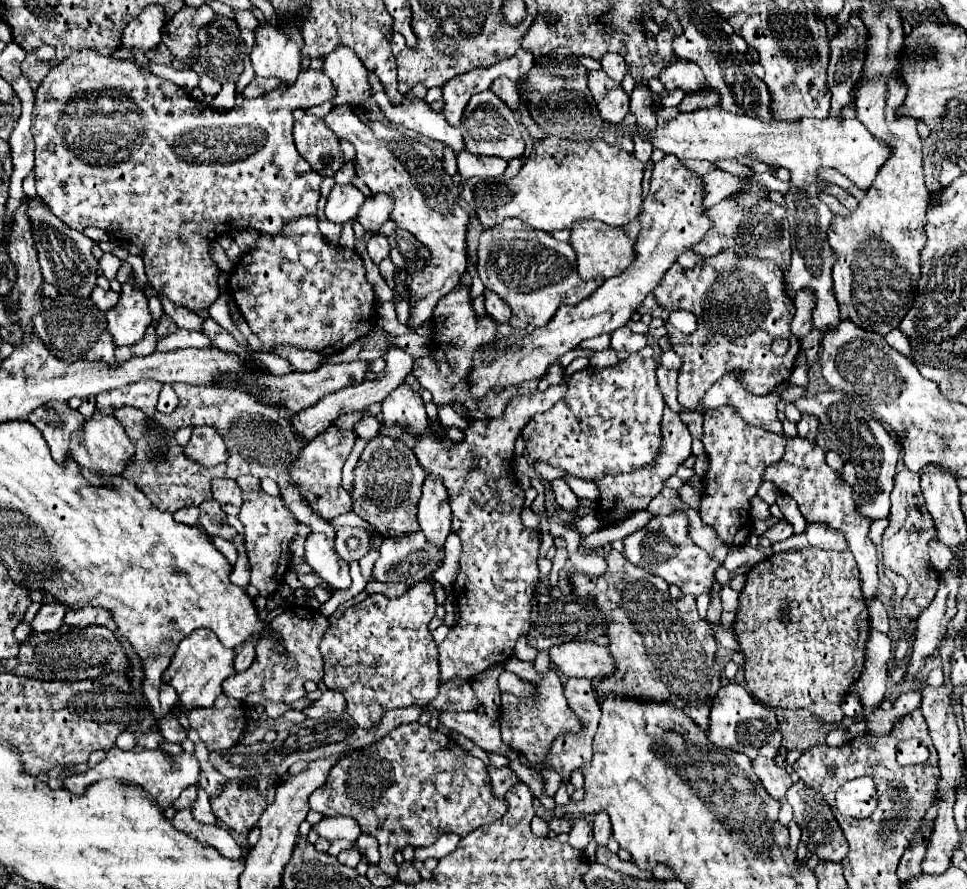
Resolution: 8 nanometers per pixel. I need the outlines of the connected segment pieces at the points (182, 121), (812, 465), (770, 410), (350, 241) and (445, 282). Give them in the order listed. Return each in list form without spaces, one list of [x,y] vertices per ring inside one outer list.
[[[82,50],[82,52],[68,56],[58,66],[54,66],[48,72],[48,76],[44,78],[44,82],[40,84],[40,88],[36,90],[36,96],[38,96],[38,108],[34,108],[32,134],[34,134],[34,144],[36,144],[36,168],[34,168],[34,172],[36,172],[38,196],[50,206],[52,214],[58,216],[70,228],[82,232],[88,226],[96,226],[96,228],[110,232],[112,236],[116,236],[118,240],[122,240],[126,244],[136,244],[138,248],[142,248],[144,250],[146,276],[148,276],[150,286],[154,288],[156,294],[166,296],[168,300],[172,300],[178,306],[190,308],[194,312],[202,312],[202,310],[208,310],[212,306],[212,302],[218,298],[218,294],[220,294],[220,288],[218,288],[220,268],[210,258],[210,246],[220,234],[224,234],[228,230],[242,230],[242,228],[254,228],[254,230],[260,230],[264,234],[276,234],[276,232],[282,232],[282,228],[292,218],[316,214],[322,176],[318,172],[314,172],[310,168],[310,164],[306,164],[306,160],[302,160],[302,156],[298,156],[298,150],[294,148],[292,112],[300,106],[324,104],[326,100],[334,98],[334,86],[330,84],[330,80],[326,80],[322,70],[310,70],[310,68],[302,70],[298,80],[292,86],[286,86],[286,88],[280,86],[280,88],[276,88],[276,90],[272,90],[260,98],[244,100],[242,106],[236,106],[228,112],[224,112],[224,110],[218,112],[210,106],[204,106],[204,104],[192,100],[186,94],[186,90],[182,90],[180,86],[158,78],[156,74],[152,74],[150,70],[144,70],[142,66],[138,66],[134,62],[116,60],[112,56],[100,56],[100,52],[96,52],[96,50]]]
[[[802,438],[788,440],[786,454],[782,456],[780,462],[776,462],[772,466],[772,470],[764,472],[764,480],[772,480],[780,492],[792,496],[798,502],[798,508],[808,522],[822,522],[822,524],[828,524],[830,528],[838,528],[846,534],[850,552],[854,554],[858,568],[860,568],[860,582],[862,582],[864,598],[874,598],[878,592],[878,574],[876,574],[878,548],[868,538],[872,520],[858,516],[858,506],[852,496],[852,486],[848,482],[844,482],[842,476],[826,464],[824,450],[810,440],[802,440]]]
[[[730,372],[722,376],[704,396],[702,412],[718,408],[722,404],[732,406],[740,412],[740,416],[752,424],[762,426],[766,430],[784,434],[782,422],[776,416],[776,406],[780,402],[780,392],[770,392],[766,396],[754,396],[746,384],[742,384],[742,372]]]
[[[348,220],[344,224],[344,228],[342,228],[342,240],[340,240],[340,244],[342,244],[342,246],[346,246],[346,248],[354,248],[354,244],[356,244],[352,226],[354,226],[353,220]]]
[[[332,108],[324,118],[326,126],[338,136],[348,140],[356,148],[356,174],[372,190],[390,194],[394,208],[390,218],[402,228],[414,234],[432,254],[420,272],[408,276],[410,298],[410,326],[418,328],[424,320],[432,318],[436,302],[454,290],[460,276],[466,272],[466,226],[468,212],[458,204],[460,190],[452,176],[442,168],[442,160],[424,144],[408,136],[404,130],[394,130],[376,120],[368,108]]]

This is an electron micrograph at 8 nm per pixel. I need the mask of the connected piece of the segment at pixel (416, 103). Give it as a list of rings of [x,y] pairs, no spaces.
[[[368,72],[368,76],[370,76],[370,86],[374,88],[372,98],[378,102],[378,106],[384,110],[390,122],[416,130],[426,138],[444,142],[456,154],[464,150],[460,130],[456,126],[446,124],[442,110],[434,110],[426,100],[408,98],[408,96],[404,96],[400,104],[390,104],[390,98],[386,96],[386,92],[382,92],[382,84],[378,84],[378,76],[374,76],[374,72]]]

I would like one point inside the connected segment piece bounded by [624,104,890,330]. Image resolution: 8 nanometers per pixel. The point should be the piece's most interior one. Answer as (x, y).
(709, 135)

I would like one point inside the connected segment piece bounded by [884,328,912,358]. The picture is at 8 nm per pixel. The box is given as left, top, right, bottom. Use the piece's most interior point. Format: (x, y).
(894, 337)

